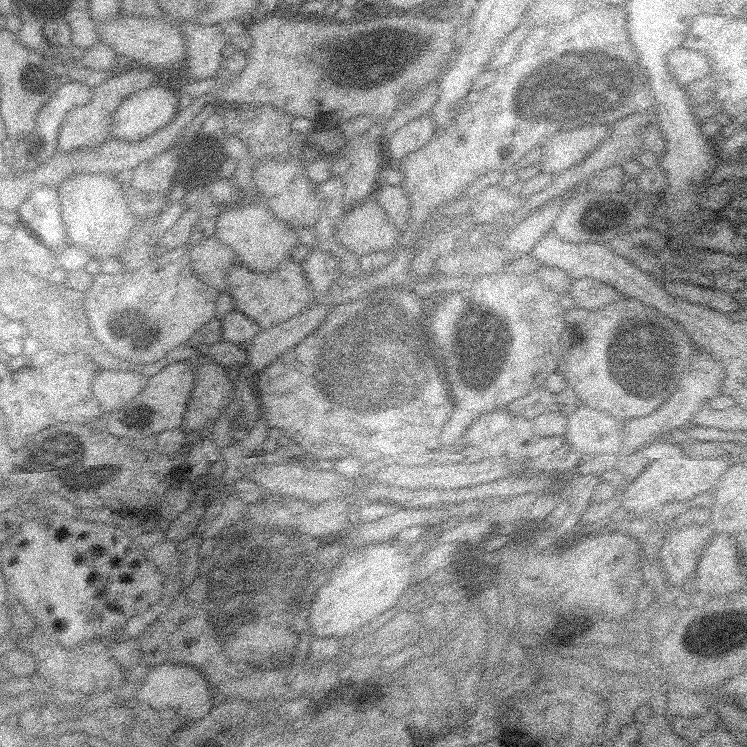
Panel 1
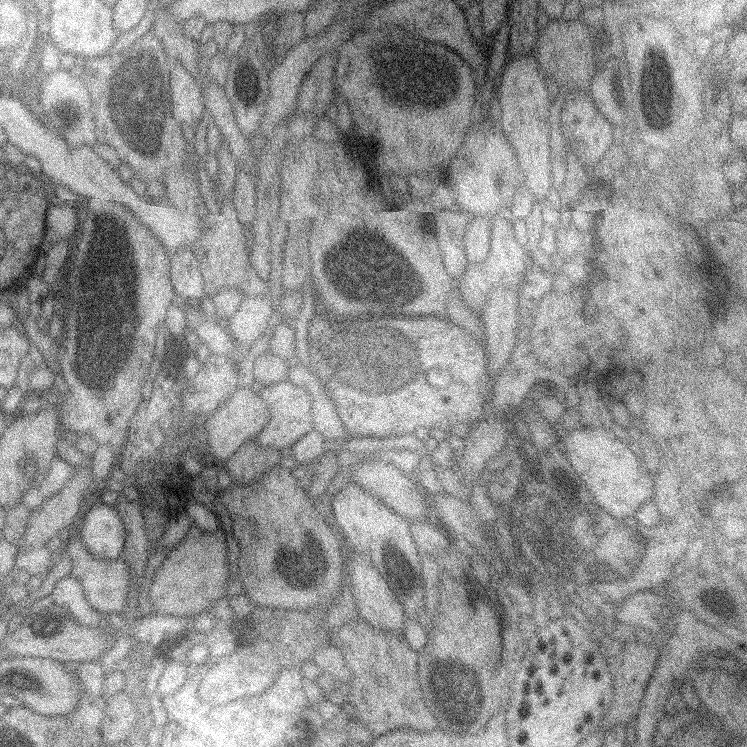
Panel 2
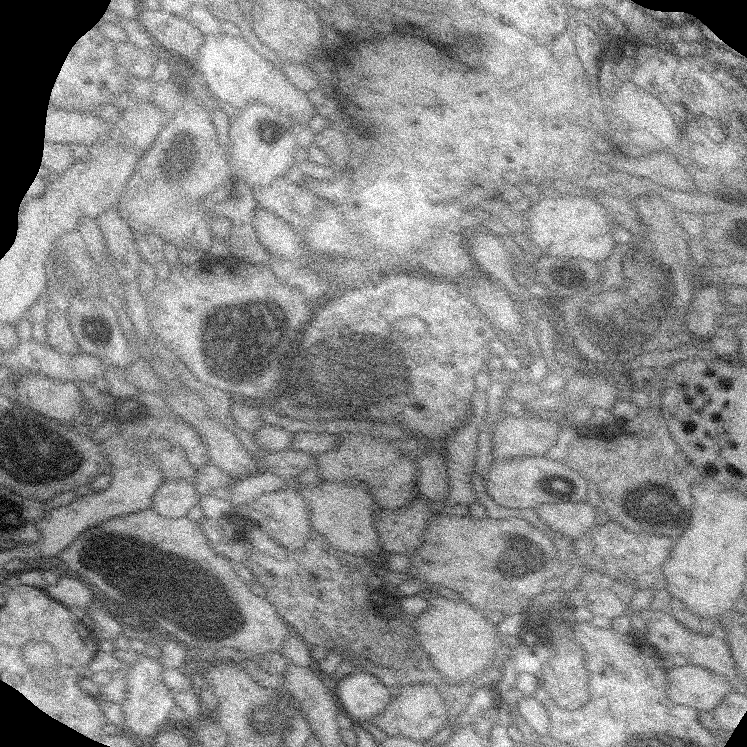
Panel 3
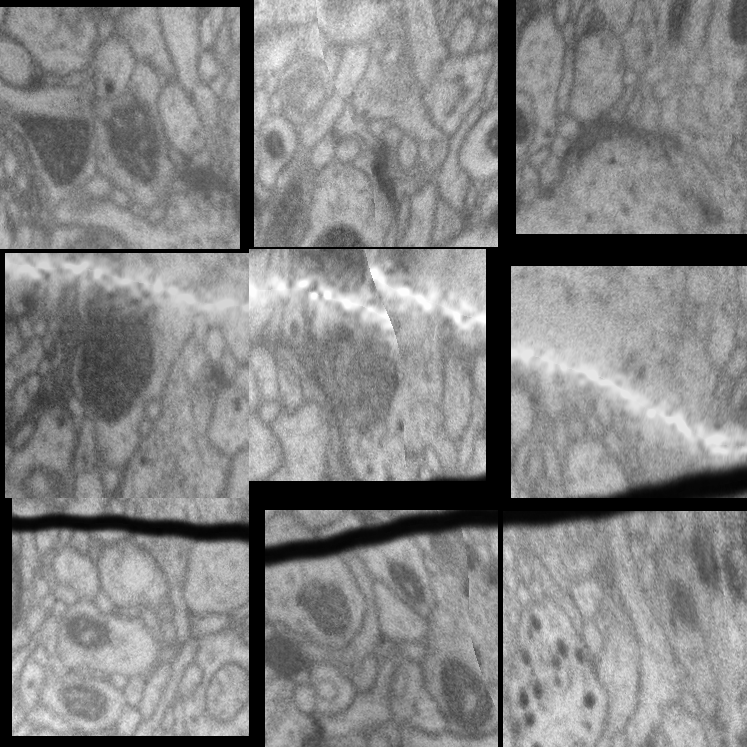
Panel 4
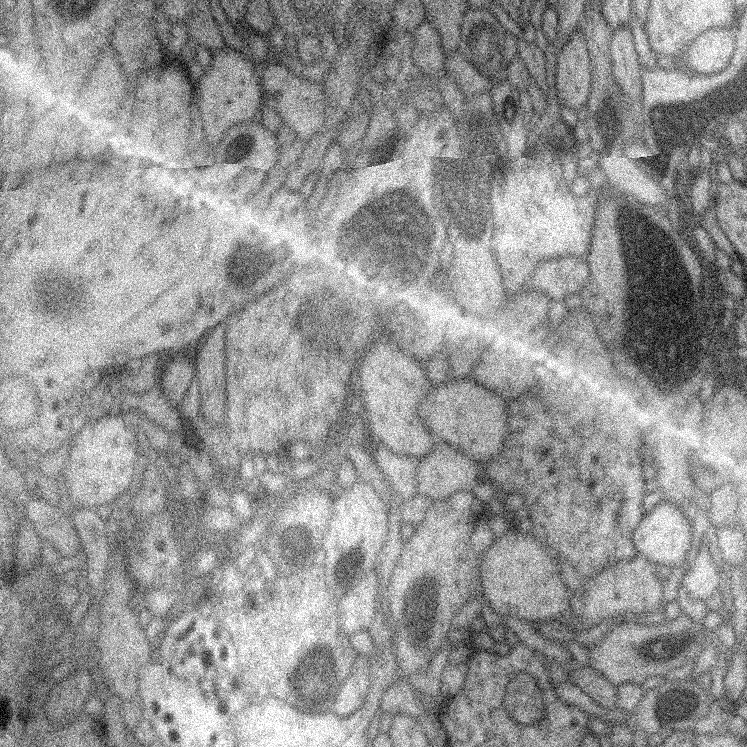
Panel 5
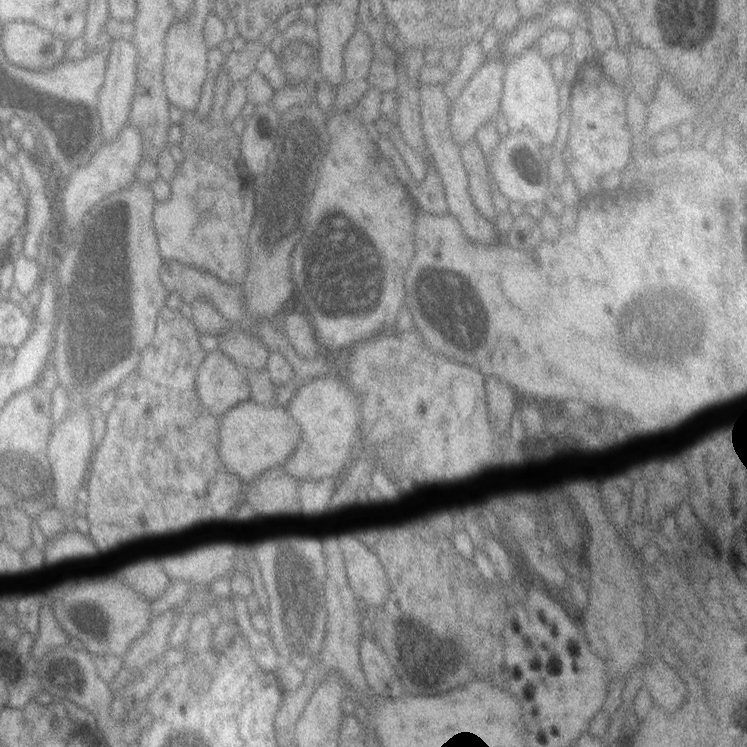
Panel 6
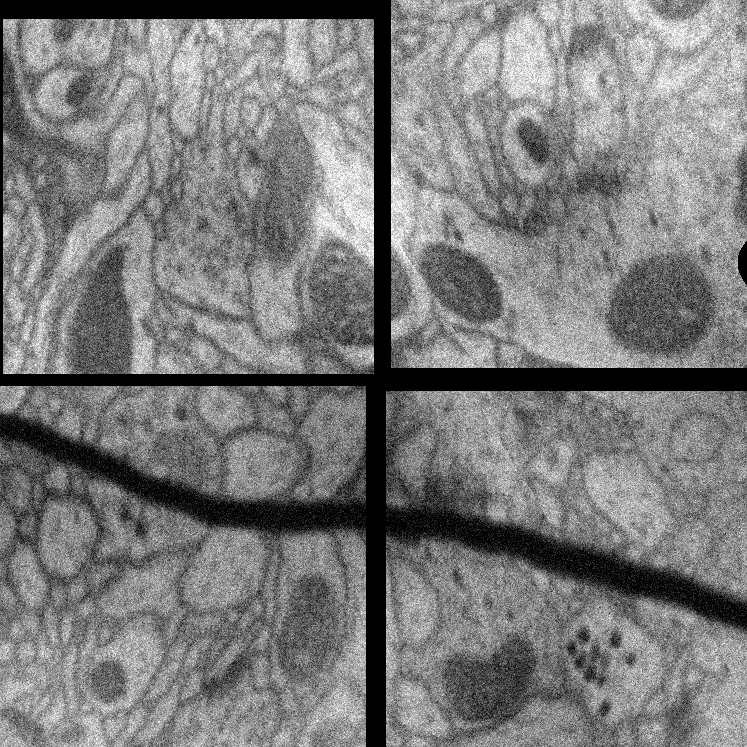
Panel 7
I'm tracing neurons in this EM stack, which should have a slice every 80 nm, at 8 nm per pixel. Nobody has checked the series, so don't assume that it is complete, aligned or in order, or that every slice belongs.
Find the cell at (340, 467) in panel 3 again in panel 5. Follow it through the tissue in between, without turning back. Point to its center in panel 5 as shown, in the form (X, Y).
(391, 382)

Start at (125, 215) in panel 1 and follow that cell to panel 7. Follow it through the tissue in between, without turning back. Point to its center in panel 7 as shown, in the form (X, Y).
(225, 567)

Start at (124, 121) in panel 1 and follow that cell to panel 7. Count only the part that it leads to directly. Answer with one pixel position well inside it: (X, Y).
(65, 535)

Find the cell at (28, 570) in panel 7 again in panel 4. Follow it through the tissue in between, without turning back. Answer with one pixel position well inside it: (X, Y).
(68, 569)

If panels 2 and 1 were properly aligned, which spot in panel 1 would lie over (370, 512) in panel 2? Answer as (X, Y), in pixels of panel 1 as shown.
(183, 392)

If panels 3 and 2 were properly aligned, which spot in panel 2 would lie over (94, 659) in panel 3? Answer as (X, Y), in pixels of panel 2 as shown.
(7, 288)

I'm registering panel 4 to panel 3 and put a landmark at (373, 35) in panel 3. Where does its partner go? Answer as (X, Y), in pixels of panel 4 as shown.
(643, 136)

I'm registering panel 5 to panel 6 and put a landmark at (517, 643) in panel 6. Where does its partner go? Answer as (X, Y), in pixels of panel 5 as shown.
(220, 658)

